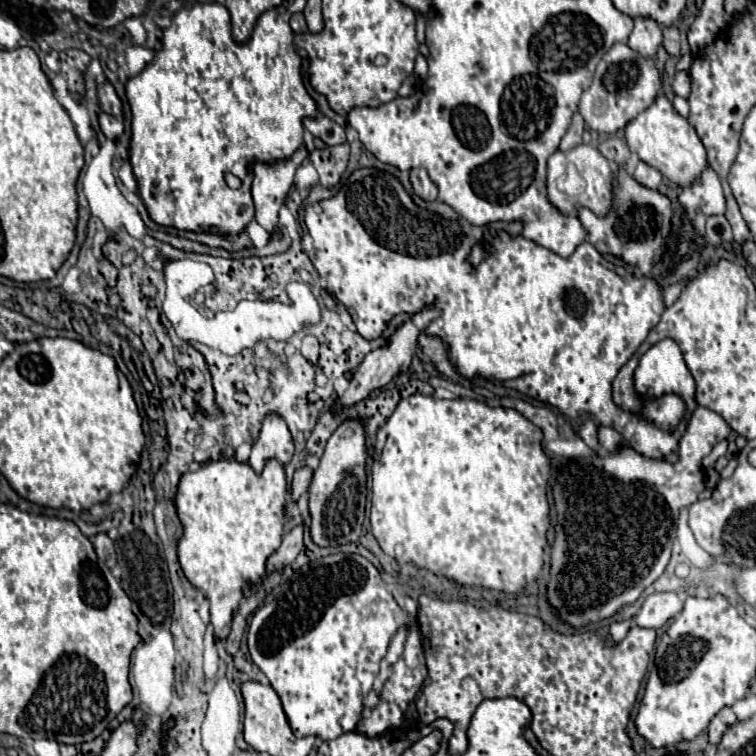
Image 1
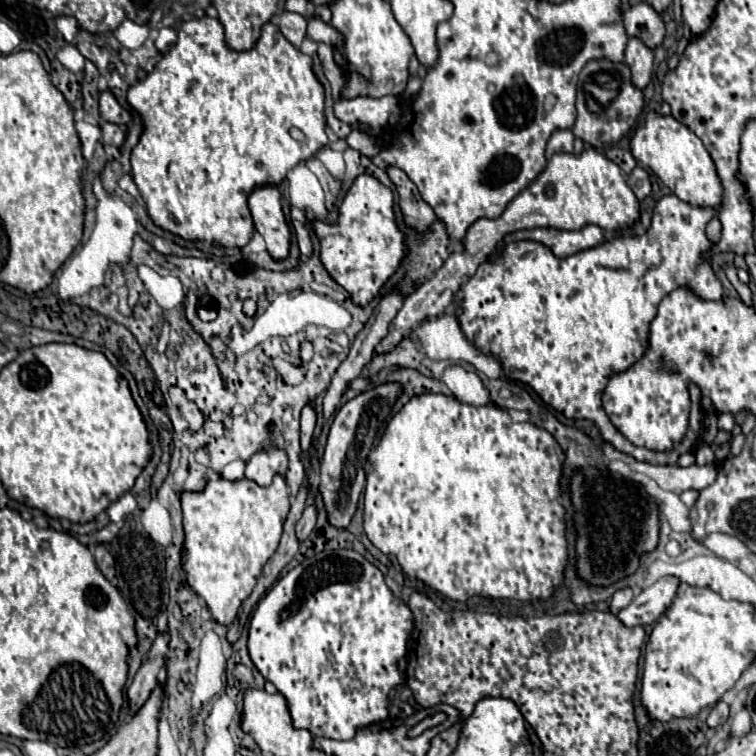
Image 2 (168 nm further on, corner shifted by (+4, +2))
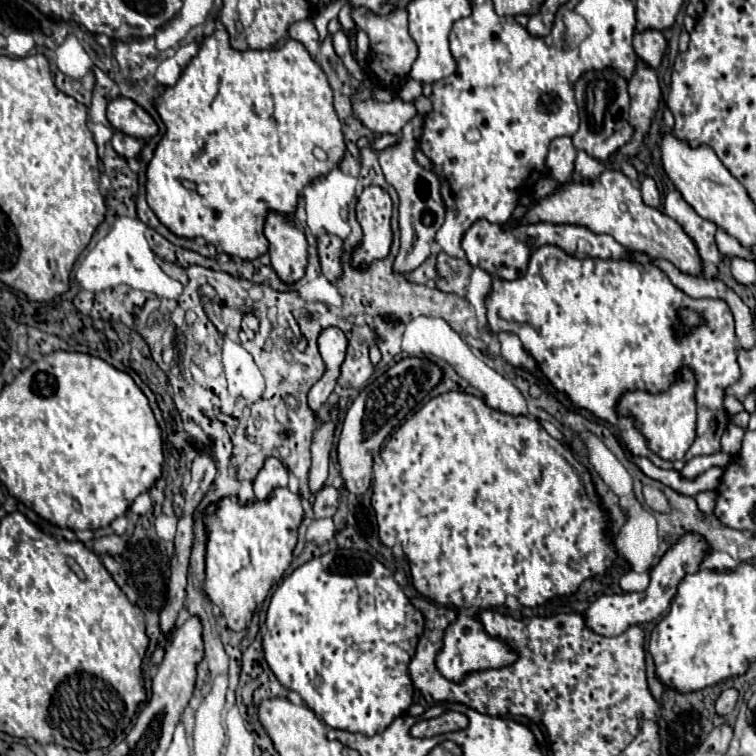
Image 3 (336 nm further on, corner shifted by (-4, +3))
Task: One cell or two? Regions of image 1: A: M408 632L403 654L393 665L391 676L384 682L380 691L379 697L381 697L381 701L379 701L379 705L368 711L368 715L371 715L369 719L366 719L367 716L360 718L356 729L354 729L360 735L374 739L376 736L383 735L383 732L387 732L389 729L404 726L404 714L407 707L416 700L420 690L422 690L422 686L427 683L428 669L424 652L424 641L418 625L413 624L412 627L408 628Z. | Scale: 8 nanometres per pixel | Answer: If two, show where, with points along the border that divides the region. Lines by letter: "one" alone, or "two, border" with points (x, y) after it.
A: one

